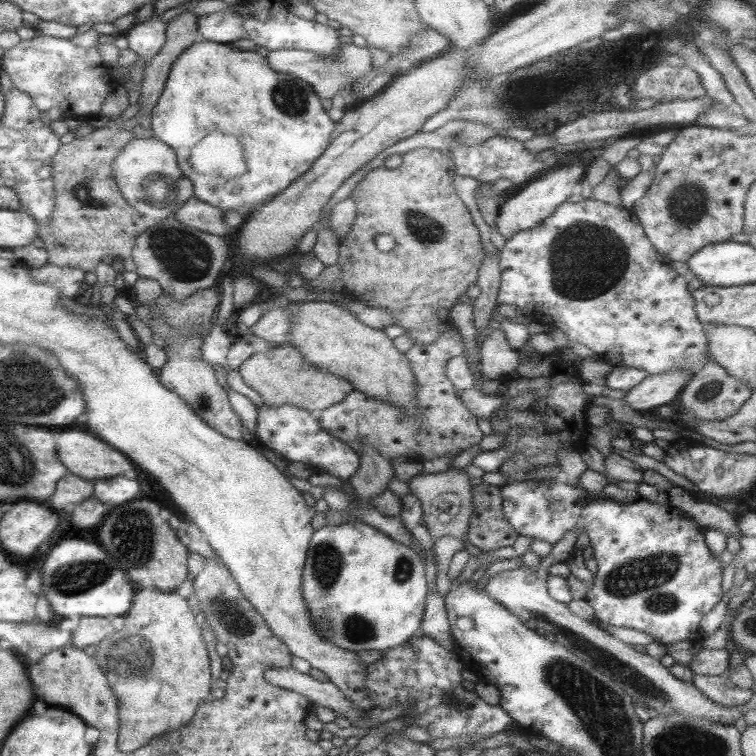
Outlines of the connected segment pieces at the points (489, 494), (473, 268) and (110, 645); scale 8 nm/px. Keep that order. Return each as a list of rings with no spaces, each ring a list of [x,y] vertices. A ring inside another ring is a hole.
[[[481,482],[471,487],[471,514],[468,520],[466,540],[480,552],[494,551],[511,546],[518,534],[503,518],[500,486]]]
[[[416,148],[412,152],[401,155],[401,163],[399,166],[393,169],[387,169],[383,166],[376,170],[365,173],[363,178],[355,184],[355,187],[351,190],[349,198],[355,202],[355,216],[350,226],[349,232],[338,242],[338,256],[335,265],[339,266],[341,270],[340,280],[343,281],[343,288],[341,292],[349,292],[352,296],[361,298],[364,302],[371,304],[373,308],[383,308],[392,313],[391,324],[406,328],[407,332],[405,336],[410,337],[414,345],[425,345],[433,343],[433,340],[437,340],[444,332],[452,332],[455,330],[451,320],[447,318],[448,311],[457,304],[456,299],[459,295],[462,295],[469,286],[473,286],[477,279],[477,270],[481,259],[484,256],[484,249],[479,241],[479,234],[477,233],[477,227],[473,225],[469,211],[459,200],[459,197],[455,194],[452,188],[452,176],[453,173],[448,172],[448,165],[442,160],[443,153],[431,148]],[[377,234],[388,234],[393,238],[395,246],[389,250],[389,252],[381,252],[373,246],[373,238]]]
[[[141,588],[135,589],[131,606],[127,609],[124,614],[125,620],[123,626],[119,627],[118,630],[110,632],[111,635],[107,636],[98,642],[95,650],[95,662],[99,664],[99,670],[104,672],[105,678],[107,678],[107,686],[111,690],[111,694],[115,696],[117,700],[117,716],[119,716],[119,733],[117,733],[116,748],[123,753],[129,753],[137,748],[143,747],[143,744],[147,744],[151,738],[155,736],[161,736],[165,732],[169,732],[171,728],[179,728],[183,724],[189,722],[195,714],[195,708],[198,708],[199,704],[204,701],[209,701],[210,690],[213,687],[211,674],[209,670],[209,658],[207,657],[207,650],[205,649],[205,643],[203,641],[203,632],[200,626],[200,620],[198,616],[193,616],[191,609],[187,605],[187,599],[179,596],[174,592],[157,592],[155,588]]]

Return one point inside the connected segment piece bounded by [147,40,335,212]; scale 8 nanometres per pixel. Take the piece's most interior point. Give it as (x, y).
(278, 122)

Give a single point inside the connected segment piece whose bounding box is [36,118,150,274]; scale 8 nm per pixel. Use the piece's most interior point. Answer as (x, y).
(90, 219)

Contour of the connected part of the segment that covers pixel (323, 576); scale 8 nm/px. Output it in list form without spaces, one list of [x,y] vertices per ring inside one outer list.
[[[347,521],[313,531],[301,572],[301,595],[315,631],[349,651],[401,646],[418,633],[427,579],[423,561],[371,525]]]

